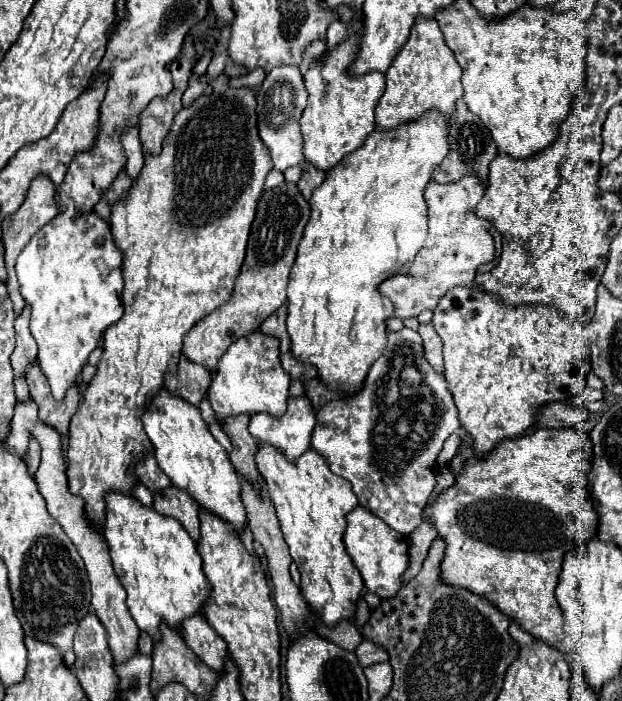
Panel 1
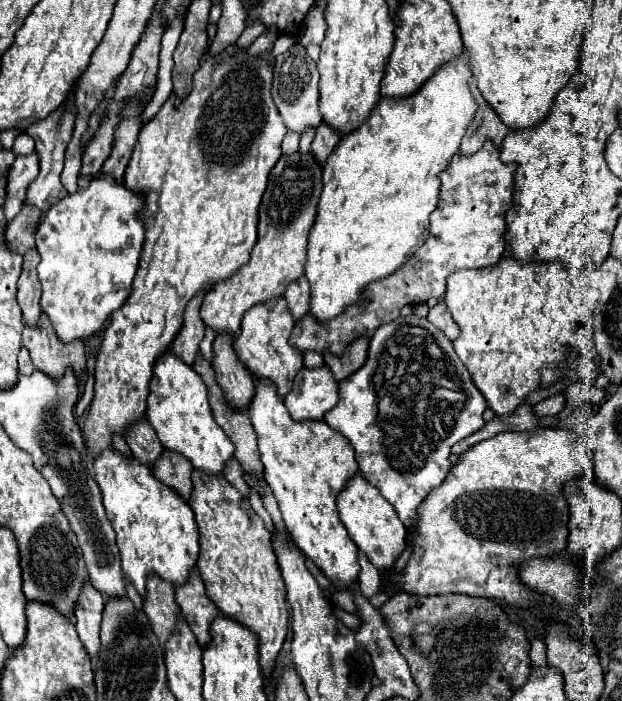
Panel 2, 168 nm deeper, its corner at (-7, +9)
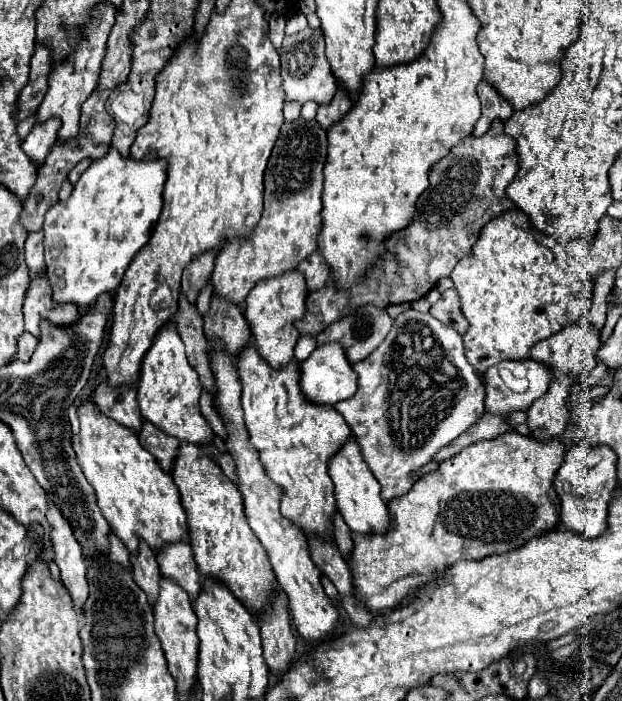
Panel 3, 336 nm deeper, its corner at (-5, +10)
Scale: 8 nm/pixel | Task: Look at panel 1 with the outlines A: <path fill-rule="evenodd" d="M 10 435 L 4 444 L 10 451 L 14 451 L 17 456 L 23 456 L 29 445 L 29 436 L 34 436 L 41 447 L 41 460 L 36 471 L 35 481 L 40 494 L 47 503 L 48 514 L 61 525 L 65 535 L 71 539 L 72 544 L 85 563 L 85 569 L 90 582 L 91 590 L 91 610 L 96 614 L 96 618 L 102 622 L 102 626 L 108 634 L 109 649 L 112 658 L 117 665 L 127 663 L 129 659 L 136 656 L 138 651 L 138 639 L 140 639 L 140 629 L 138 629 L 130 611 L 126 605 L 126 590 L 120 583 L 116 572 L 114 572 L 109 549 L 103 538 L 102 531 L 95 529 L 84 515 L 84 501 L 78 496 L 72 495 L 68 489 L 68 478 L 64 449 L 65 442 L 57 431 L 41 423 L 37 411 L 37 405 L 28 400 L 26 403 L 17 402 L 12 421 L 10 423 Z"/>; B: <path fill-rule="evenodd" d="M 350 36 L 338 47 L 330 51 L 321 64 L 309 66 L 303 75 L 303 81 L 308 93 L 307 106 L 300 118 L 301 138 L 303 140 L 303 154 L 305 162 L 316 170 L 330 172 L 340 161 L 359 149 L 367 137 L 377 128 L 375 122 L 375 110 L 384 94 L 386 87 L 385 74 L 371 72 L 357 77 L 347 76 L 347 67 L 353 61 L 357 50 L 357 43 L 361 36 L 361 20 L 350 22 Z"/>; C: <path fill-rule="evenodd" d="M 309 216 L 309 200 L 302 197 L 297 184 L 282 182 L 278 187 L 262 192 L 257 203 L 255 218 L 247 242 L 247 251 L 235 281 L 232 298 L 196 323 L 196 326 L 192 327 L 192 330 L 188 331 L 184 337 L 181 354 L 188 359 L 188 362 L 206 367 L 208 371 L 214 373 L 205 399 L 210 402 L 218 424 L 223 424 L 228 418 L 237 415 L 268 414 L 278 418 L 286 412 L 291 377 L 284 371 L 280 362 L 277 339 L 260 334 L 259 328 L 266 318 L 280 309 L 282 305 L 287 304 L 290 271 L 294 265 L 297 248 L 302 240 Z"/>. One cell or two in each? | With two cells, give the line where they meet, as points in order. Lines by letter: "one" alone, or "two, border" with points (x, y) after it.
A: one
B: one
C: two, border (258, 330), (245, 337), (238, 338), (221, 355), (214, 372)

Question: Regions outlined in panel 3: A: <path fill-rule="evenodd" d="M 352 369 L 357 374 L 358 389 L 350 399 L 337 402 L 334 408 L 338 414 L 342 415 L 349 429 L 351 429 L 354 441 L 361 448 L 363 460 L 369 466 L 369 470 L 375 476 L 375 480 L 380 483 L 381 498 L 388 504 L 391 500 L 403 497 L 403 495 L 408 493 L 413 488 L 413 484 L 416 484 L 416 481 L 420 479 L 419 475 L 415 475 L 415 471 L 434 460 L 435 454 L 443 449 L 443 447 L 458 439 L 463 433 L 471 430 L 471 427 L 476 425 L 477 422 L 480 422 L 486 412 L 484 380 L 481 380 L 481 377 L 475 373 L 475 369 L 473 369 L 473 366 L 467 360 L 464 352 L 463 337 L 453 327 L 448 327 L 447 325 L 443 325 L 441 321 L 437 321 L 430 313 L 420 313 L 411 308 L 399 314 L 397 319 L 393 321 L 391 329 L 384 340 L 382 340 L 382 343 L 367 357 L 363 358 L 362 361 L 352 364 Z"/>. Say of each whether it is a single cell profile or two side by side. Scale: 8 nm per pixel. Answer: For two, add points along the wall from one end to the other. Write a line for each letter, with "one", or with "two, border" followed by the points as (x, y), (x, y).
A: one

